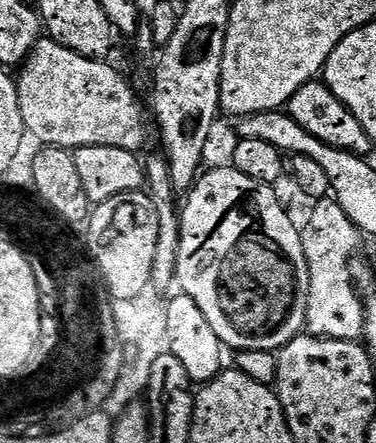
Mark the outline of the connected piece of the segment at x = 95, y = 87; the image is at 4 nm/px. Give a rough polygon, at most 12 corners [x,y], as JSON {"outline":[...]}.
{"outline":[[42,38],[16,77],[50,148],[140,153],[149,128],[105,60]]}

